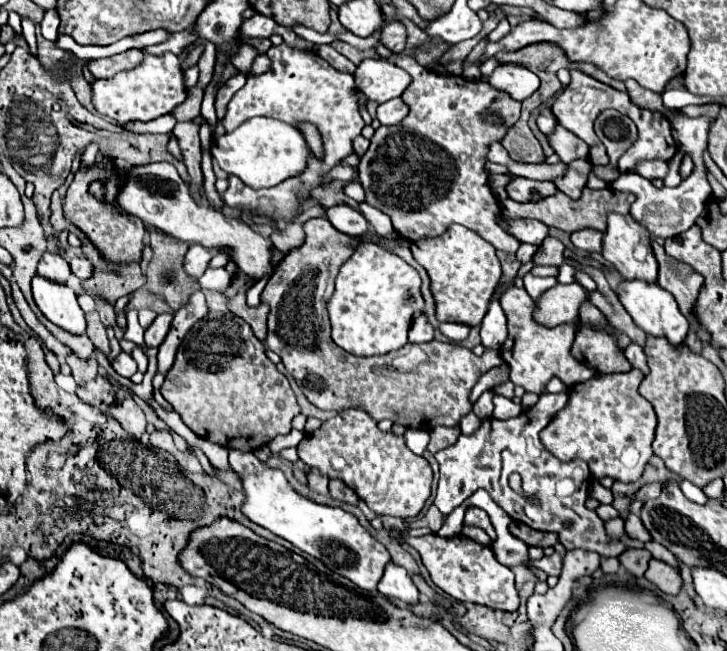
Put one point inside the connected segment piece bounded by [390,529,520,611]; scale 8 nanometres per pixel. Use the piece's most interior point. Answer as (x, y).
(469, 571)

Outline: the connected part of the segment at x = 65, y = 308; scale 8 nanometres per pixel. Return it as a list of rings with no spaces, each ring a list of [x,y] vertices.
[[[36,275],[32,279],[32,293],[38,309],[42,315],[52,321],[54,325],[62,327],[72,335],[84,335],[88,329],[88,321],[84,311],[78,305],[76,293],[54,281],[46,281],[44,277]]]

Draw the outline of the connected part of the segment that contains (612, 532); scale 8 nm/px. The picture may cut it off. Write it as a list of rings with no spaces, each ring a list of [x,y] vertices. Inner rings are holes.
[[[616,517],[616,519],[612,519],[612,521],[605,522],[605,529],[607,535],[617,541],[620,541],[626,534],[626,531],[624,531],[624,521],[622,521],[620,517]]]

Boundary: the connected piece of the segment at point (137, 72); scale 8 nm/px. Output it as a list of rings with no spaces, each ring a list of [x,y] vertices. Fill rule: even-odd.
[[[164,53],[162,57],[146,55],[142,65],[126,73],[118,73],[118,77],[92,81],[92,103],[96,105],[98,113],[112,117],[120,125],[132,119],[152,121],[160,115],[172,113],[172,109],[180,105],[184,99],[186,99],[186,87],[182,79],[180,59],[174,53]]]

